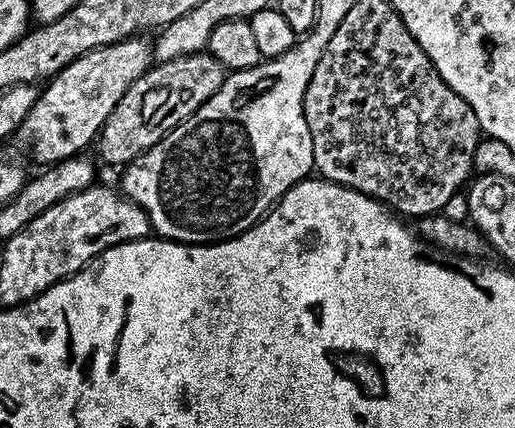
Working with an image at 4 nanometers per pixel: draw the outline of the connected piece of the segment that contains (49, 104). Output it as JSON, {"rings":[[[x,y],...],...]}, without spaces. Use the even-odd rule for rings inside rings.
{"rings":[[[143,37],[123,39],[77,57],[65,69],[46,80],[44,91],[35,96],[33,109],[20,125],[17,135],[31,146],[31,155],[39,165],[54,165],[63,159],[74,159],[86,152],[87,146],[96,142],[109,113],[125,97],[129,85],[146,73],[153,63],[153,47]]]}

